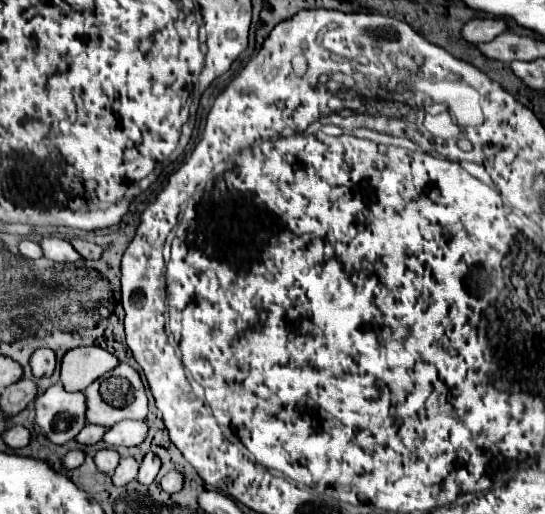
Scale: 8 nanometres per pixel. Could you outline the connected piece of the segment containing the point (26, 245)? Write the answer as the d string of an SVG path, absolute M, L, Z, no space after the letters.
M22 240L22 242L18 244L18 252L20 252L24 258L42 258L38 242L32 242L32 240Z

